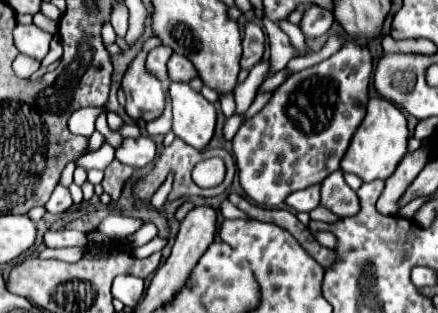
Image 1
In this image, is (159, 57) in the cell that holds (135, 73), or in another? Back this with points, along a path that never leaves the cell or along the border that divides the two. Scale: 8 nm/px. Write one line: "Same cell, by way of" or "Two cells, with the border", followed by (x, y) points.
Two cells, with the border (161, 45), (154, 48), (148, 54), (146, 64), (148, 70), (151, 70), (156, 75), (156, 78), (163, 83), (163, 86), (166, 87)

